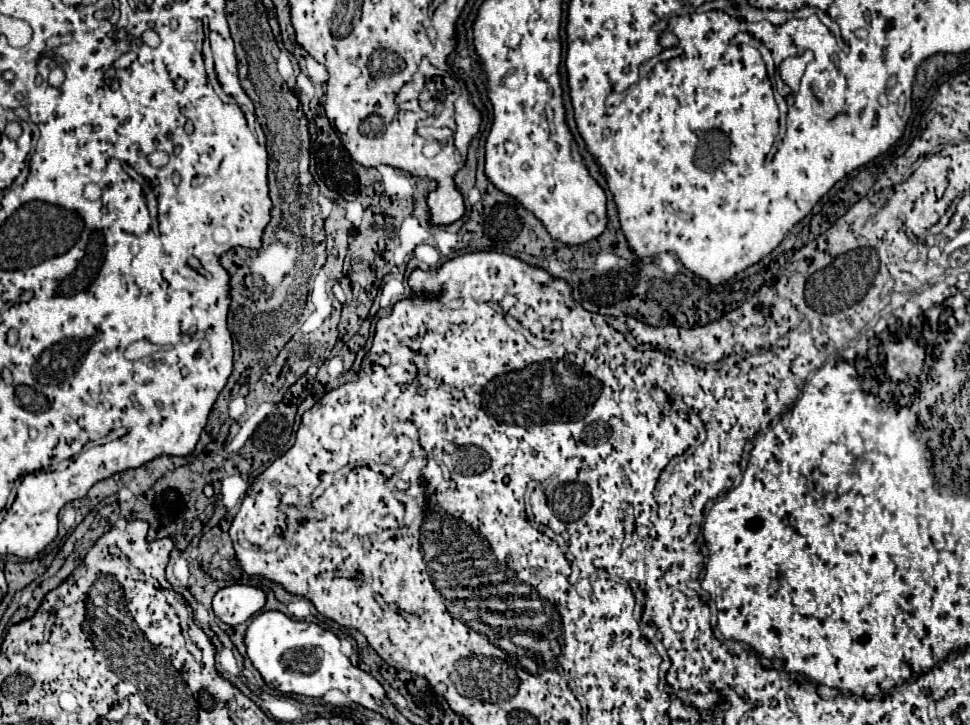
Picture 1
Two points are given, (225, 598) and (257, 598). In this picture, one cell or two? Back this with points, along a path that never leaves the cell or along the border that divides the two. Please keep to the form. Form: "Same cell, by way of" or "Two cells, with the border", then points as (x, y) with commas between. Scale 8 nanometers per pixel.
Same cell, by way of (240, 598)

